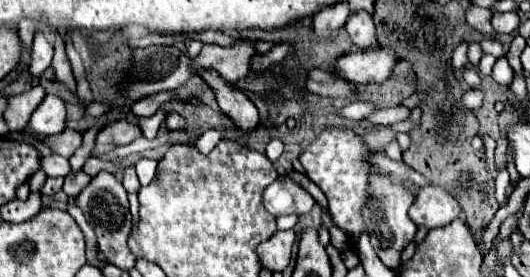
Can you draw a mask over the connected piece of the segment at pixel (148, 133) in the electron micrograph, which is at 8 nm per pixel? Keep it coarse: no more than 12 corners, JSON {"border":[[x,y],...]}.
{"border":[[164,112],[150,117],[137,117],[143,136],[157,136]]}

